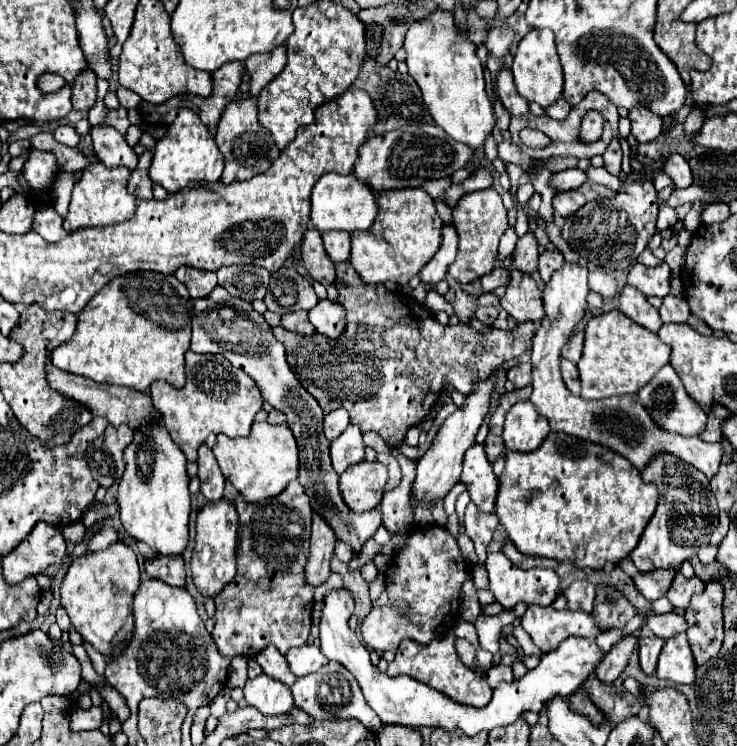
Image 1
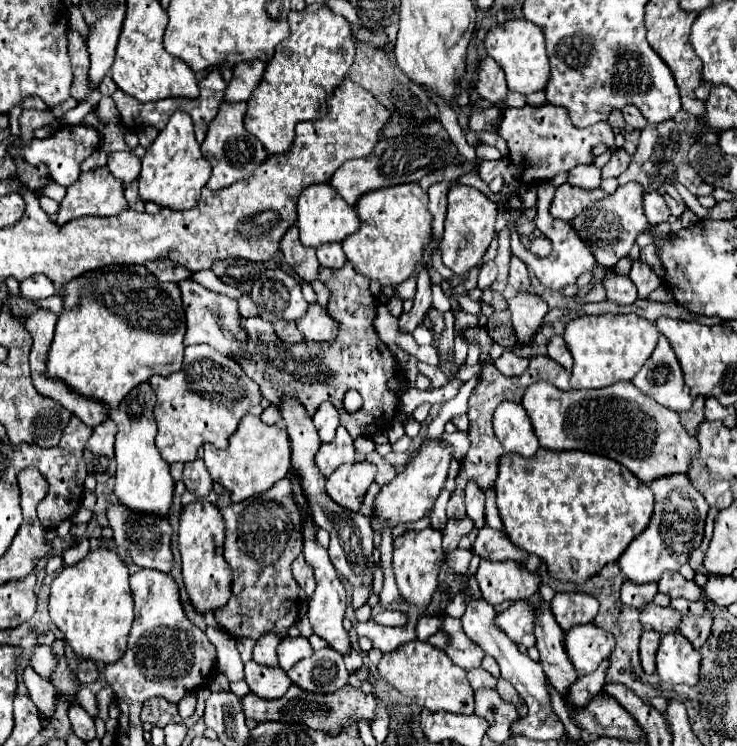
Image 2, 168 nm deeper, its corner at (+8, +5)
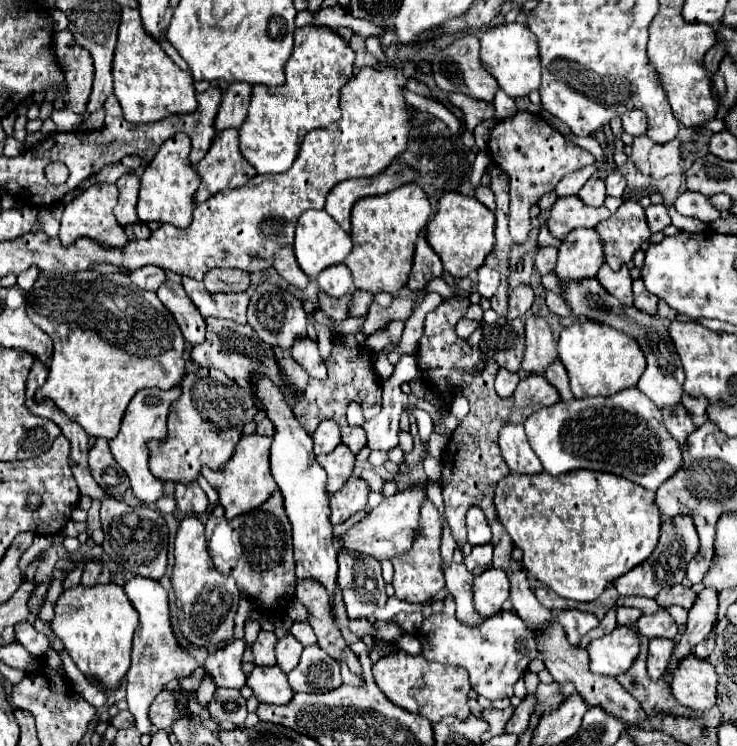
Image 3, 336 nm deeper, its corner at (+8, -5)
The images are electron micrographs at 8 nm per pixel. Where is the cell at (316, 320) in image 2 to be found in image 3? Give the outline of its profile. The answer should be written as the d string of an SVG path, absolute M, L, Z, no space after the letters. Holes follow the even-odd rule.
M309 336L297 338L295 344L293 344L293 348L291 348L291 354L293 354L293 358L295 358L299 364L303 364L303 366L307 368L307 372L309 372L311 378L325 380L327 368L325 368L325 360L321 358L315 340L311 340Z

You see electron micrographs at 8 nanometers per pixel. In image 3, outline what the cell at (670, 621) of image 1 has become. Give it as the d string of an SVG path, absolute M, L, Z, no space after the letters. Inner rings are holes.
M659 608L649 616L641 616L637 620L637 632L647 638L677 638L677 622L669 616L667 610Z

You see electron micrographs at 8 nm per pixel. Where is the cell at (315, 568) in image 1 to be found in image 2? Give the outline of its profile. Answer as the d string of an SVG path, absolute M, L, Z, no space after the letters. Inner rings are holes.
M303 554L293 562L293 576L295 580L299 582L299 586L305 590L307 598L313 596L313 590L315 590L315 582L313 582L313 570L305 564L305 558Z

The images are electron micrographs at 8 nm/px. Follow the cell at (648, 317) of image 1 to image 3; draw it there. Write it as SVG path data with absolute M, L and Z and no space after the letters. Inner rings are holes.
M623 265L621 270L617 270L617 272L613 272L611 268L601 266L601 270L599 270L599 274L597 274L597 280L599 280L601 286L603 286L611 296L615 296L621 304L633 306L633 279L626 265Z

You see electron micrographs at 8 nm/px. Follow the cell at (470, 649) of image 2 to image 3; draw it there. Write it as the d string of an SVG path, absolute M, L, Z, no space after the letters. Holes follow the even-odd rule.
M451 596L445 600L445 608L439 614L431 614L423 620L415 636L421 642L423 656L427 660L465 668L471 676L471 686L489 700L511 698L513 684L525 674L527 664L539 654L533 634L515 612L499 612L477 628L465 628L455 618L455 602Z

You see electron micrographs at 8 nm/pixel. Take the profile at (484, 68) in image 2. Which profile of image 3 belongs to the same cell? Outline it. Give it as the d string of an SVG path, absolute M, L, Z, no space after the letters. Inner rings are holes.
M463 36L455 40L451 46L439 50L433 58L433 76L439 88L445 92L461 92L471 98L479 98L485 102L493 102L495 92L499 90L497 80L481 66L479 60L479 40L475 36Z

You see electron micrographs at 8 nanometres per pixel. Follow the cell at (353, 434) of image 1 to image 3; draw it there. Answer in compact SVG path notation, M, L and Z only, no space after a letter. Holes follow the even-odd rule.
M339 444L331 454L317 456L317 462L325 468L325 472L327 472L327 492L333 494L351 478L355 454L345 444Z

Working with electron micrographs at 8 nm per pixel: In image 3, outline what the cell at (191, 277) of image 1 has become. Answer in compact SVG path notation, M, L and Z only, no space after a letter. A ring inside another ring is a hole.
M145 266L145 268L139 268L139 270L133 270L131 274L131 280L143 288L143 290L153 290L157 292L157 288L165 282L165 270L163 268L157 268L157 266Z

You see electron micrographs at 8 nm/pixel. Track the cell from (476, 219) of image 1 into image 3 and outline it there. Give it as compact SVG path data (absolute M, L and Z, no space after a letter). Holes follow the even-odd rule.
M447 192L439 200L435 216L427 224L427 240L431 248L439 254L445 272L453 278L467 278L471 272L479 270L487 254L495 246L495 216L473 196L463 196L459 192Z

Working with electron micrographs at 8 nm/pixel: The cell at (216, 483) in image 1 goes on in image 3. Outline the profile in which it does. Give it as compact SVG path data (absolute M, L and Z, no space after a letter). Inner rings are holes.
M197 480L189 484L175 484L175 500L177 500L177 510L183 514L203 514L209 508L207 494L201 490Z

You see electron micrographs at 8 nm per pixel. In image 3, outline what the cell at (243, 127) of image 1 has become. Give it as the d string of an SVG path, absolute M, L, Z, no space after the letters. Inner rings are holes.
M235 128L215 134L209 152L195 164L195 170L201 176L201 186L195 196L197 204L225 188L241 188L257 174L239 152L239 130Z

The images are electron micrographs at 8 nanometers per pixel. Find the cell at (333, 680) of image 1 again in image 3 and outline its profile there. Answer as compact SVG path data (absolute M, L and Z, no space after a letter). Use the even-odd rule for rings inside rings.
M307 646L295 670L289 672L289 684L293 692L323 694L335 690L343 684L339 662L333 660L319 646Z

